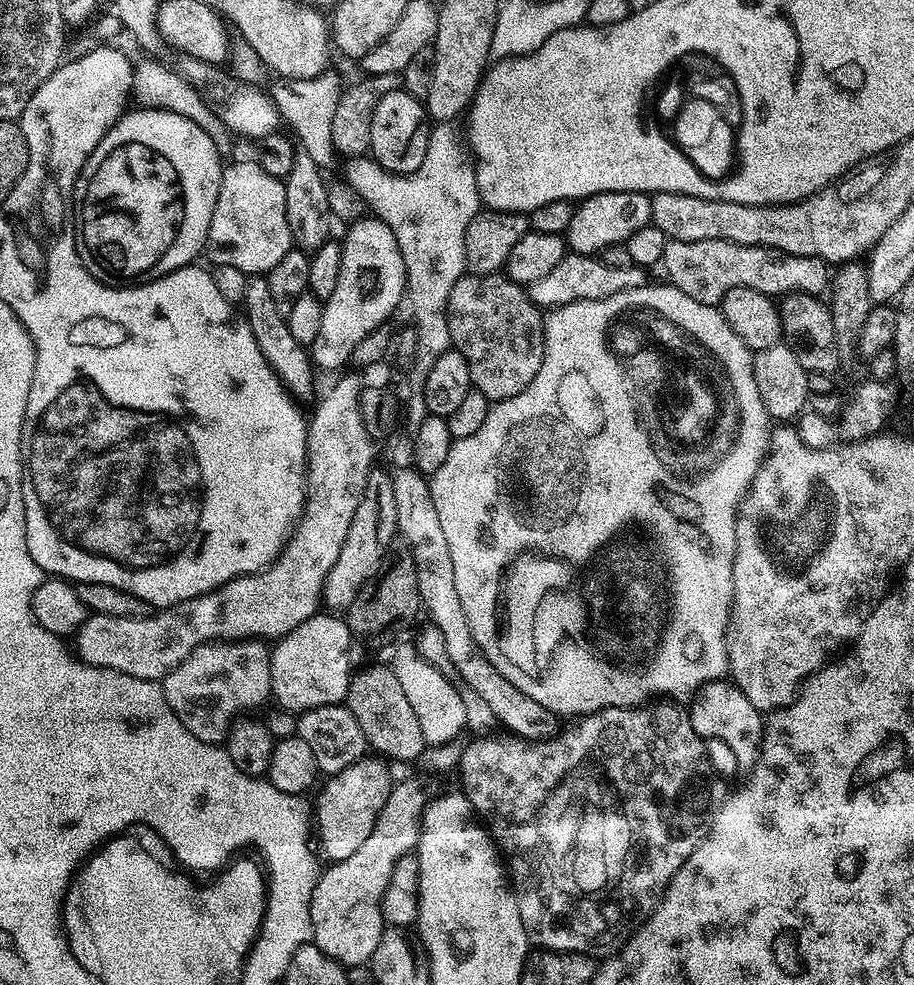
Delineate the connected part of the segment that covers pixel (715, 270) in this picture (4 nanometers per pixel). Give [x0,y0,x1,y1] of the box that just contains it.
[662,240,830,305]

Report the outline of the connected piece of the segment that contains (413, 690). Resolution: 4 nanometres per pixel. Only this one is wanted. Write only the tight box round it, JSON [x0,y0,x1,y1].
[390,643,466,745]

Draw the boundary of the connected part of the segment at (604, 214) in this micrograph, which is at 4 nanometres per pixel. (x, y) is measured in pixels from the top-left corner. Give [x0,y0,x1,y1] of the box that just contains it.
[566,192,652,256]

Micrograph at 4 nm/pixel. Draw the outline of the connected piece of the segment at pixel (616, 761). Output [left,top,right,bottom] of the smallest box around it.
[458,702,718,958]

